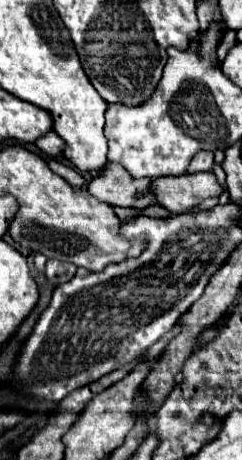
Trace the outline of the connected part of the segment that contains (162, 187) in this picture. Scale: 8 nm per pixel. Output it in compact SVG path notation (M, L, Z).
M194 173L180 177L162 177L154 179L152 185L156 199L172 215L188 213L192 207L198 207L208 197L220 197L224 187L216 181L214 173Z

